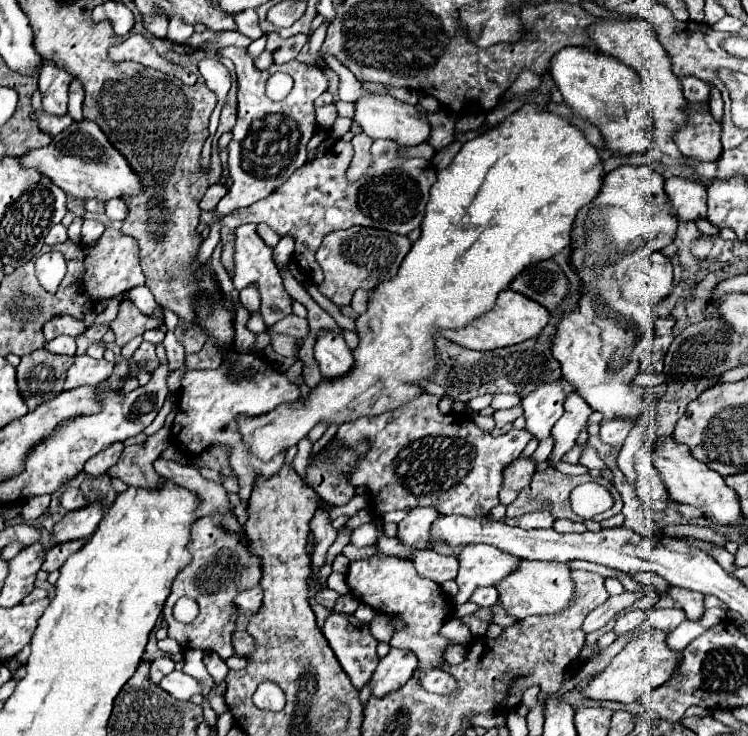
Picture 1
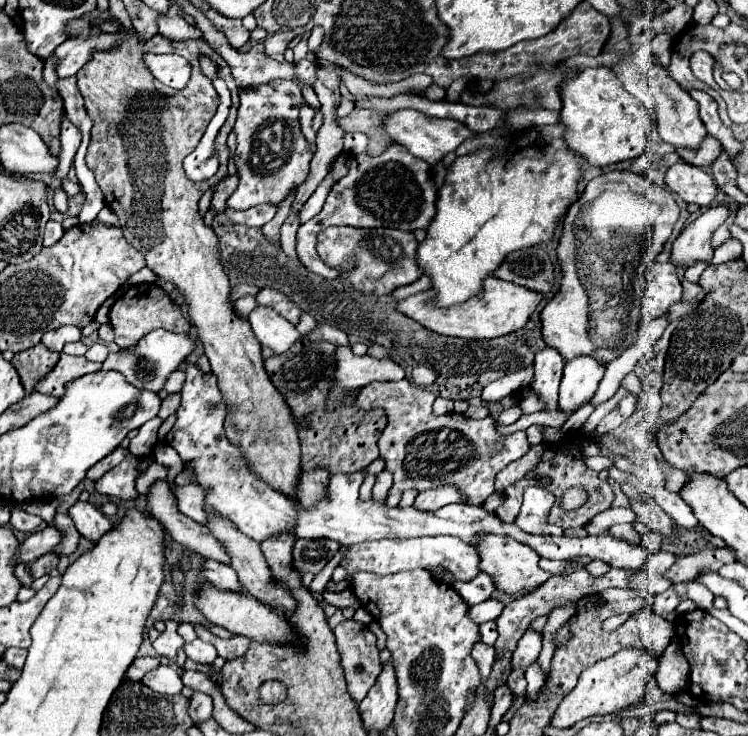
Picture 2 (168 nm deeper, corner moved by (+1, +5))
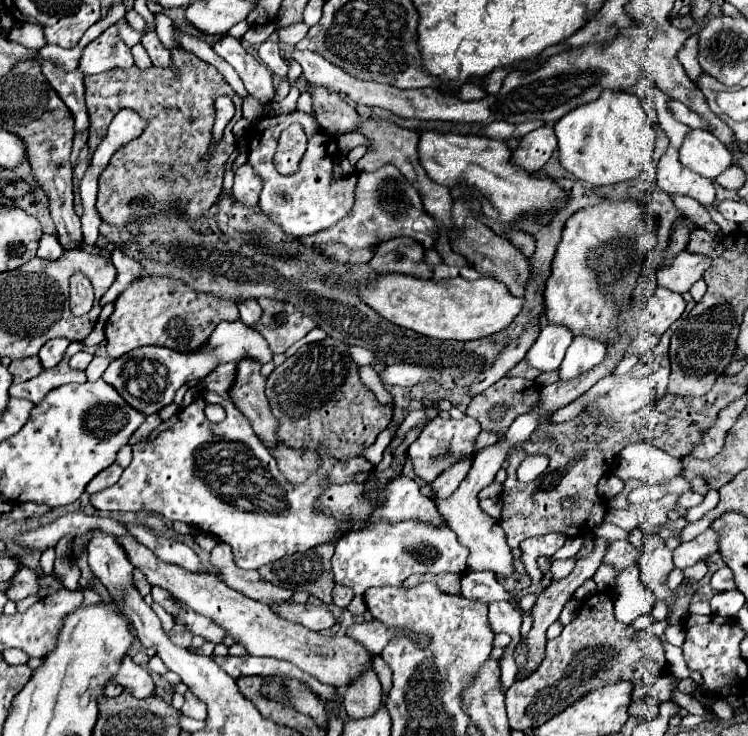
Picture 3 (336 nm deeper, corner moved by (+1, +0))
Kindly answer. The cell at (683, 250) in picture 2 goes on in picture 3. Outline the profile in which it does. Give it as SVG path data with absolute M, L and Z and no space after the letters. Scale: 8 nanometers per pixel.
M682 250L672 266L668 266L668 270L660 270L658 274L658 284L676 292L676 294L684 294L692 288L692 284L696 280L702 278L702 274L706 272L706 268L710 266L710 258L702 256L702 254L690 254L688 250Z

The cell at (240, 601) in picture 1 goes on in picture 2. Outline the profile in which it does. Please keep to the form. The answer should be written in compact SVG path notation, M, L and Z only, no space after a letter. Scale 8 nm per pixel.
M206 559L202 563L202 569L204 569L206 579L212 581L214 587L224 589L224 591L232 591L232 593L244 593L244 587L240 587L238 575L230 565L220 565L218 561Z

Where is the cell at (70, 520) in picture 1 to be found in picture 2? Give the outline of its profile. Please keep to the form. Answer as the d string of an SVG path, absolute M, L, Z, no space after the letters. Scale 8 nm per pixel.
M48 525L46 529L32 533L26 541L22 541L18 545L18 561L30 563L30 561L54 551L54 547L62 541L62 537L64 535L58 531L56 525Z

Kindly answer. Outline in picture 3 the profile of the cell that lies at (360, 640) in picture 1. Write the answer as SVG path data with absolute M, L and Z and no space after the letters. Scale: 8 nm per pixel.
M366 670L354 684L344 688L344 710L350 720L368 718L382 704L382 688L374 670Z

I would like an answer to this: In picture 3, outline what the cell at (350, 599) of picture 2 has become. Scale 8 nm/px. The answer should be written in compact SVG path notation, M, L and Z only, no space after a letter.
M332 544L314 546L312 550L308 550L304 554L292 554L288 558L278 560L278 562L262 566L258 572L260 572L260 576L264 580L272 582L274 586L288 588L288 582L290 582L294 586L294 588L290 588L292 592L308 592L310 596L322 600L324 604L330 604L332 602L332 588L334 588L334 574L332 574L332 566L330 566L332 554L334 554L334 546Z

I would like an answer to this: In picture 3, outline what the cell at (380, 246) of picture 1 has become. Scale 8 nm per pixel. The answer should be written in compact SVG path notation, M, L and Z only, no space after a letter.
M394 238L378 246L370 260L374 272L402 272L416 278L432 278L432 268L424 262L424 248L412 238Z

